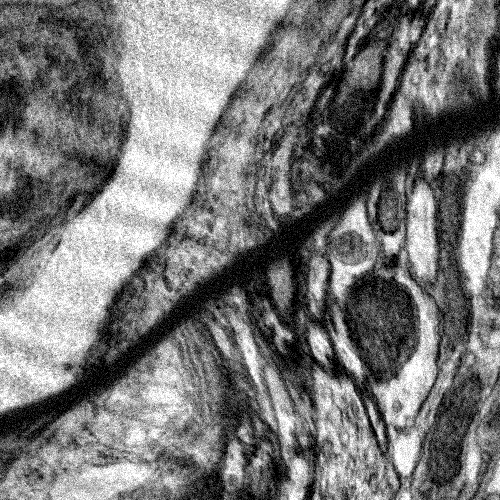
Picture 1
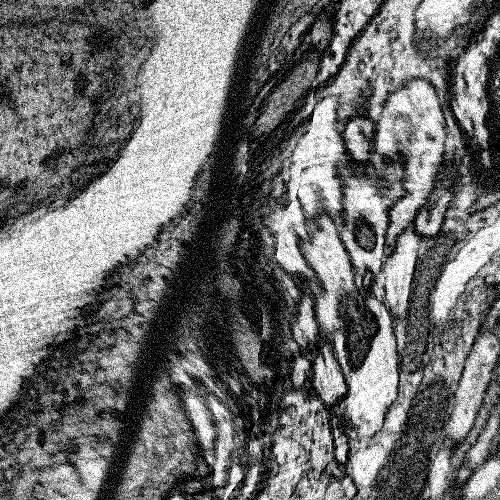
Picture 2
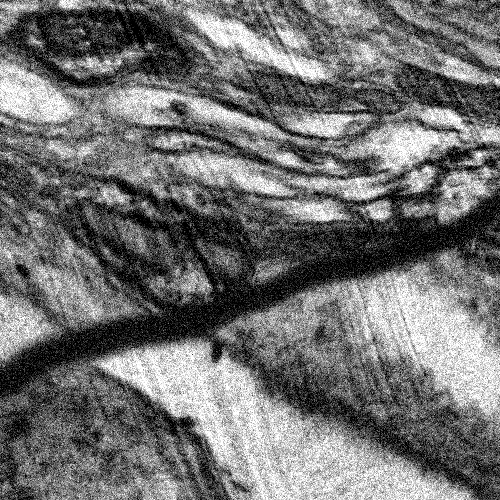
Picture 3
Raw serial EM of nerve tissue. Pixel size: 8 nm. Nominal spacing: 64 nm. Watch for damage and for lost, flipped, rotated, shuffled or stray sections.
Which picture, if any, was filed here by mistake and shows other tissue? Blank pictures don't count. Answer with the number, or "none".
none

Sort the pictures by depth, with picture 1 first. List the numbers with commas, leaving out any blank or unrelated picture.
1, 2, 3

